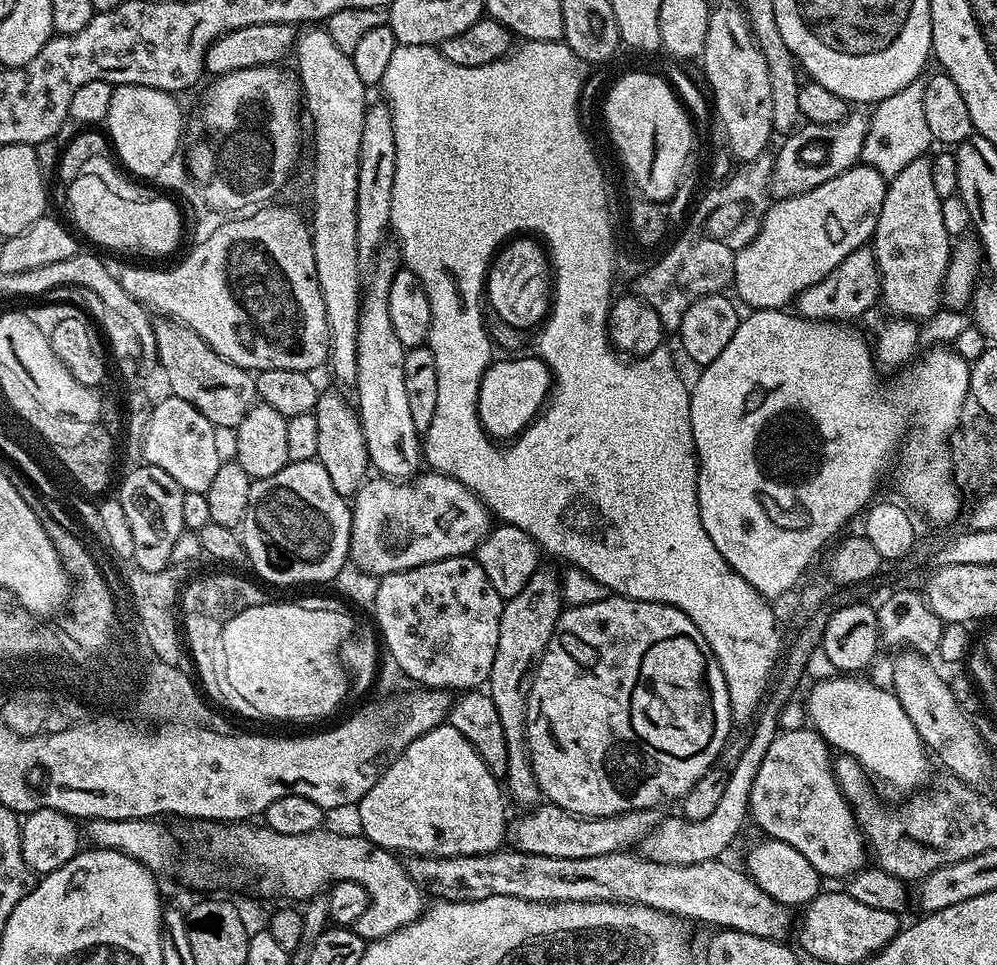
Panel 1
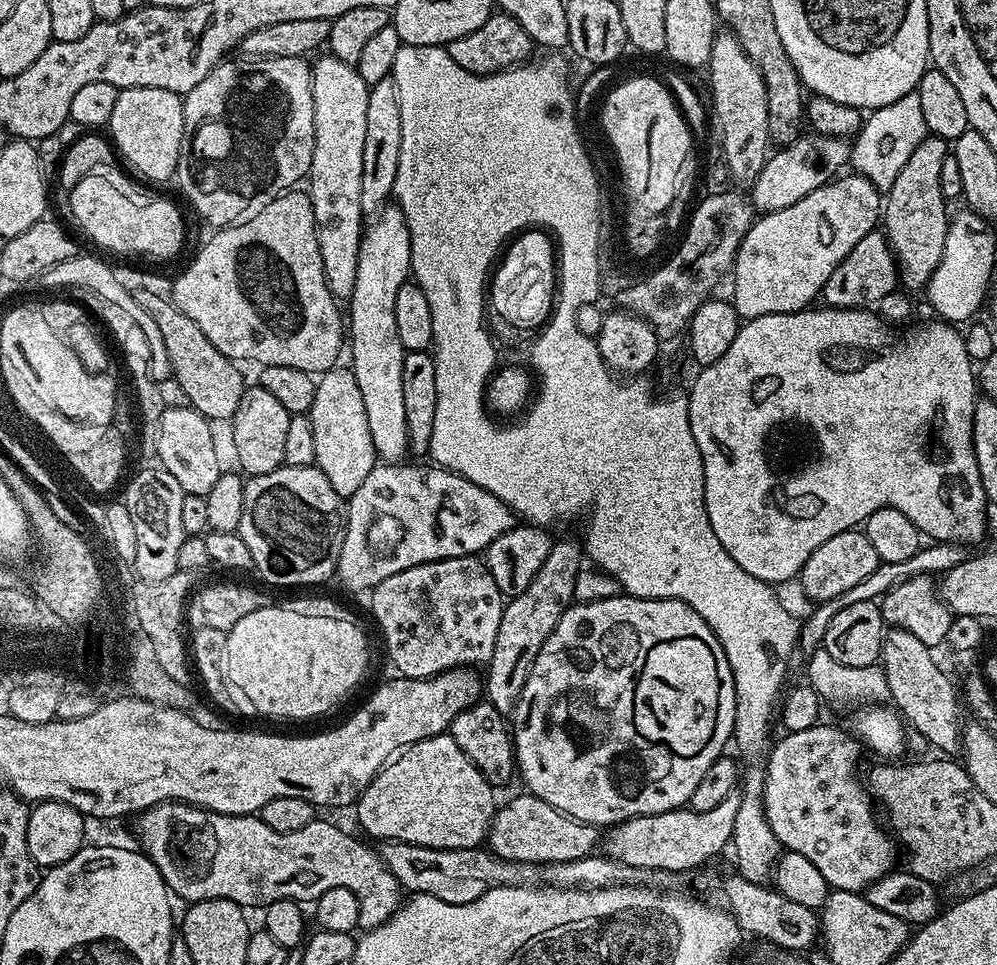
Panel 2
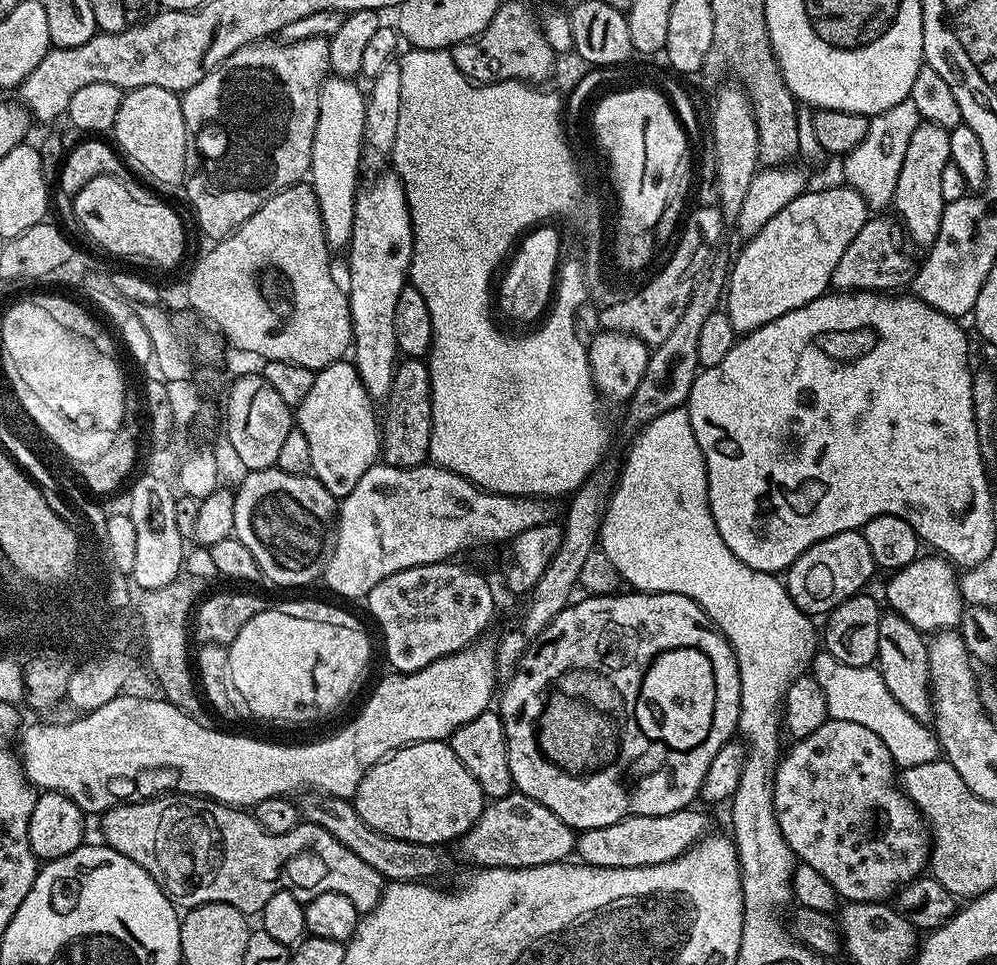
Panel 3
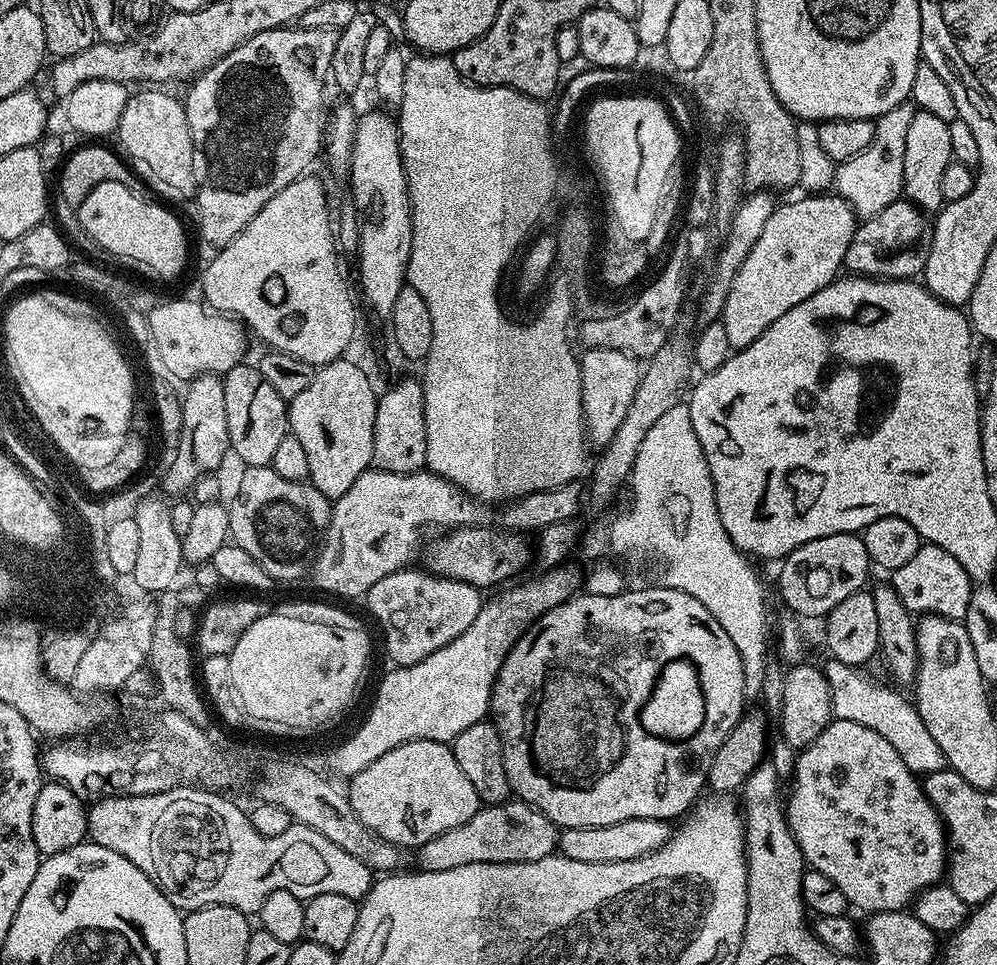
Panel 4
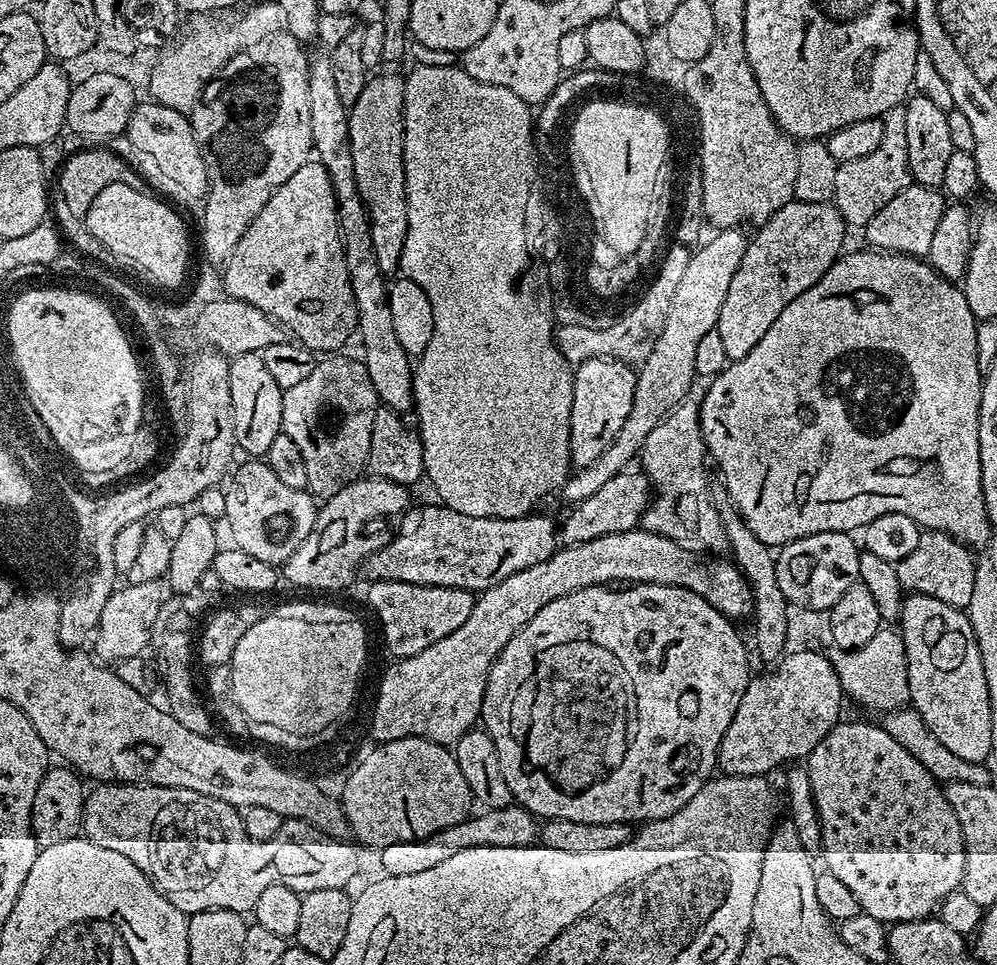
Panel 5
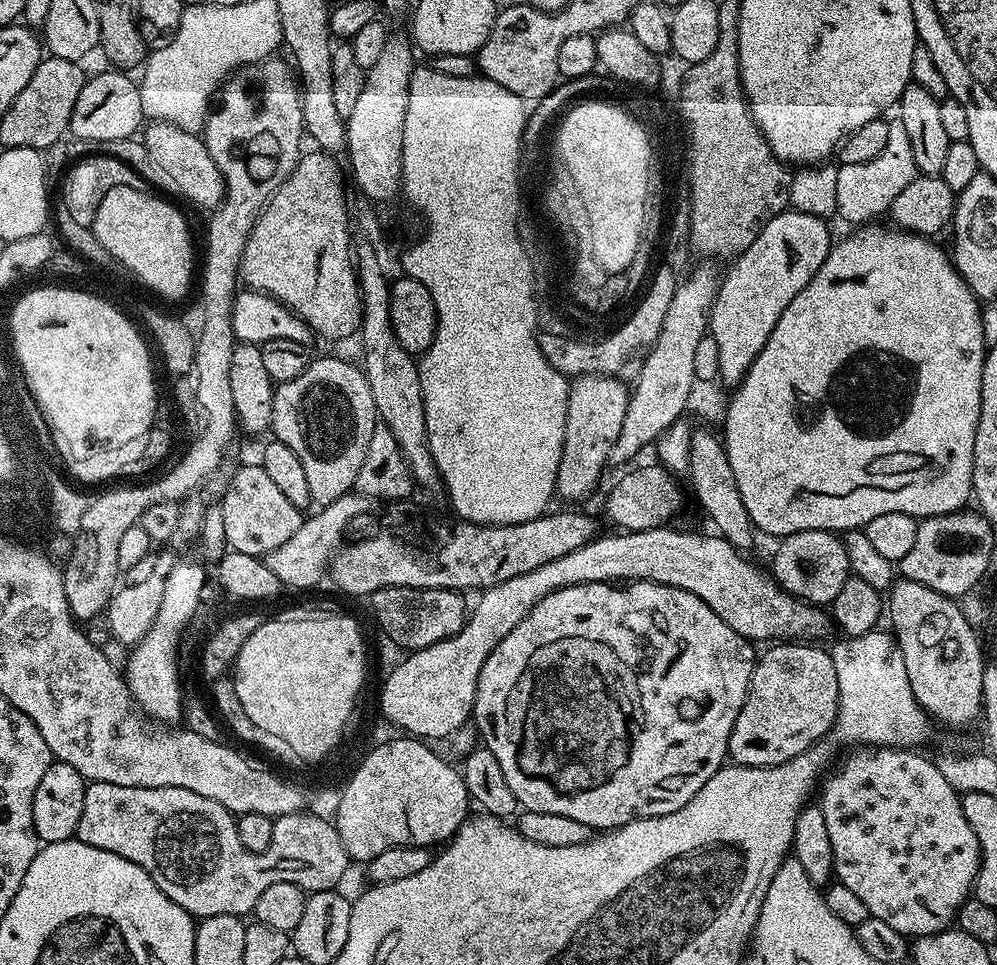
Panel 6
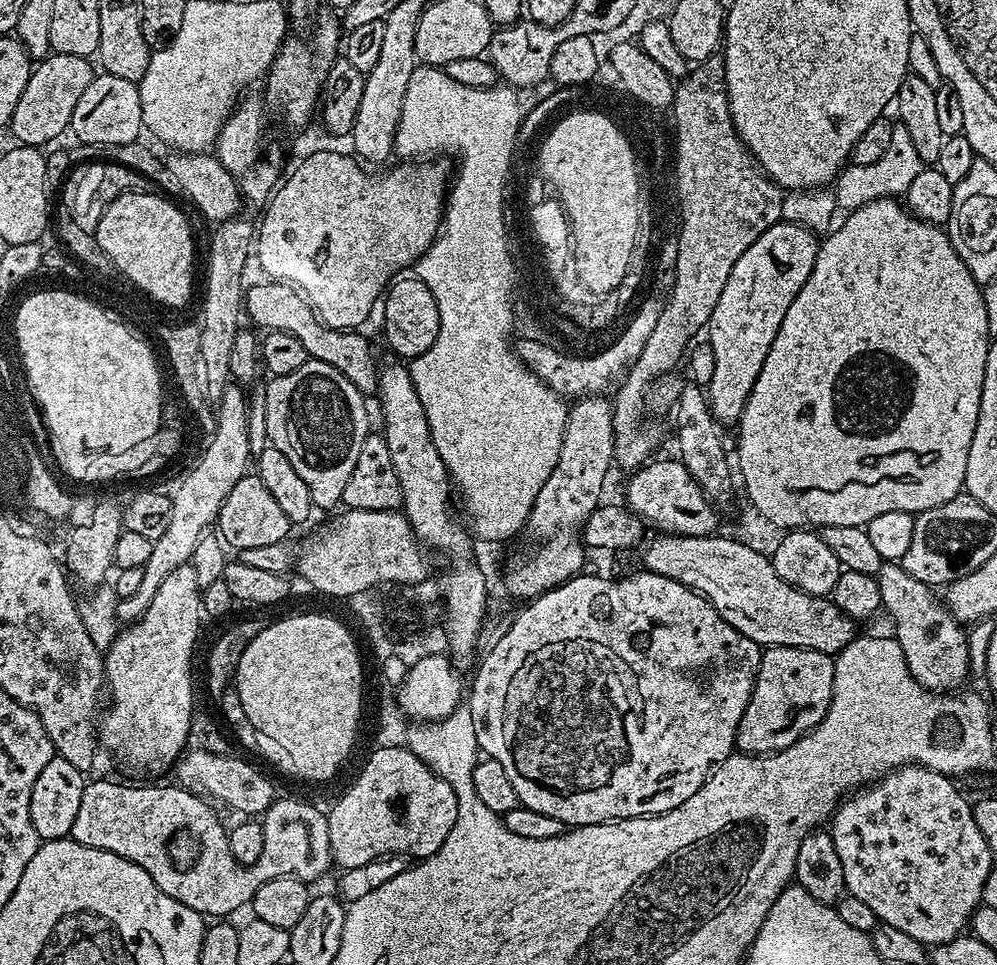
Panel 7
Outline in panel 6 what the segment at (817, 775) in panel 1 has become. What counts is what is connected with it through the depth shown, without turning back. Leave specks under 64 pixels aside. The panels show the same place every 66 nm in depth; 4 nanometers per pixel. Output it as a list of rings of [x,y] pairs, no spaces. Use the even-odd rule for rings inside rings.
[[[873,748],[853,752],[856,753],[846,757],[833,776],[828,774],[823,777],[822,787],[818,792],[818,805],[822,814],[825,815],[830,845],[833,846],[835,879],[844,884],[846,890],[854,890],[854,894],[858,894],[858,899],[866,905],[869,916],[882,918],[882,922],[894,926],[894,930],[898,930],[903,936],[915,938],[926,934],[938,934],[942,930],[953,927],[960,915],[960,907],[973,895],[976,875],[980,869],[978,838],[974,830],[970,830],[970,822],[966,822],[966,814],[962,810],[960,801],[961,794],[943,778],[935,759],[927,760],[926,757],[919,756],[921,754],[919,751],[907,748]]]

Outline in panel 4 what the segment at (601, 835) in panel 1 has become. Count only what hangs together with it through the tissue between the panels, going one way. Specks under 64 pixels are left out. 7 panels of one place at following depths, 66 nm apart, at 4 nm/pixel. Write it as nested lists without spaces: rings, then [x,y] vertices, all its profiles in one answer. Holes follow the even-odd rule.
[[[509,798],[502,804],[481,806],[462,826],[430,838],[418,850],[421,872],[454,870],[454,866],[466,866],[474,862],[491,864],[517,864],[534,862],[538,858],[553,855],[558,848],[558,829],[536,808],[530,807],[519,798]]]

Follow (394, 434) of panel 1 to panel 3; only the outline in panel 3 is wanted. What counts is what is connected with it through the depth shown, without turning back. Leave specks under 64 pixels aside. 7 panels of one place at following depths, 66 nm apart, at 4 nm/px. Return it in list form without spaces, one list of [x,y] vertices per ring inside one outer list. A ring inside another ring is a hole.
[[[389,174],[373,175],[373,180],[361,183],[354,202],[354,226],[352,237],[346,249],[348,255],[348,305],[352,319],[351,359],[354,361],[358,374],[362,378],[362,386],[372,395],[373,401],[380,402],[390,394],[396,365],[398,349],[394,338],[394,310],[398,307],[398,294],[409,283],[408,267],[412,261],[412,219],[406,202],[406,194],[399,176]]]

